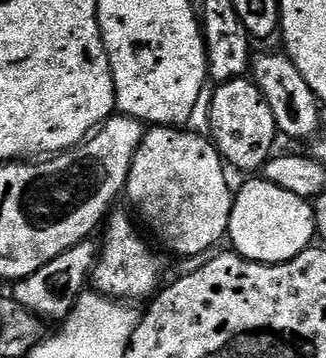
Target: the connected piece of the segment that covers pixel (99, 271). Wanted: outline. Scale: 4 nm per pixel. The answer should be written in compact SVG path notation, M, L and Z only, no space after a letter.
M115 209L105 219L102 234L102 246L97 247L94 268L90 272L89 281L97 293L115 300L134 300L130 298L146 298L159 289L162 278L162 258L138 235L134 227L135 219L124 211Z

